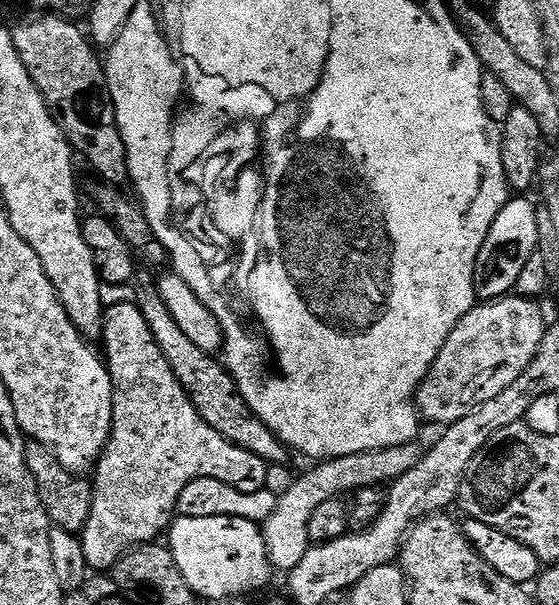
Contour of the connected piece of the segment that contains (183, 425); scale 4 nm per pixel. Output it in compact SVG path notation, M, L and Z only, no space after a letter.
M130 300L106 306L102 345L105 364L113 383L113 423L99 464L93 470L93 507L81 534L85 559L89 559L89 567L93 571L114 570L130 549L162 538L159 536L162 533L164 536L170 530L171 522L177 516L177 495L181 495L181 487L185 487L185 483L208 477L221 479L242 493L261 491L265 489L265 475L269 468L267 462L229 443L229 439L213 431L213 427L201 419L197 407L193 407L189 395L185 395L181 383L177 383L173 367L169 367L165 355L161 355L161 347L157 347L153 331L149 331L149 323L145 323L145 315L141 315L141 311Z

